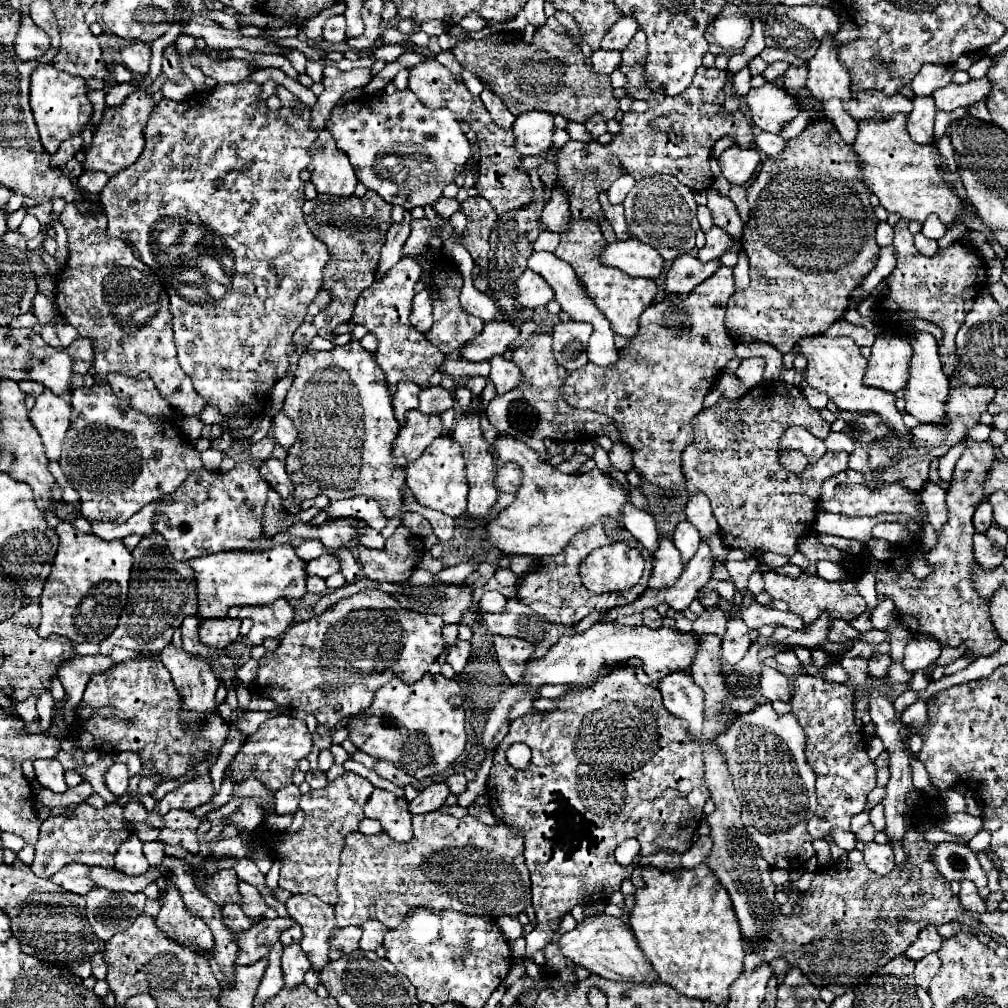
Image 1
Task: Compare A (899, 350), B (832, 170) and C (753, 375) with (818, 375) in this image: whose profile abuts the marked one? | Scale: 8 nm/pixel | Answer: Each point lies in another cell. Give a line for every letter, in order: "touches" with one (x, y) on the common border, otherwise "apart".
A: touches (872, 386)
B: touches (809, 335)
C: apart

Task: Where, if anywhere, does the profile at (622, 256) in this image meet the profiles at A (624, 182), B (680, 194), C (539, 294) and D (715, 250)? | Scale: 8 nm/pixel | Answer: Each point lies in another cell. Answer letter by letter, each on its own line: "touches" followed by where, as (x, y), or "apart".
A: apart
B: touches (649, 246)
C: apart
D: apart

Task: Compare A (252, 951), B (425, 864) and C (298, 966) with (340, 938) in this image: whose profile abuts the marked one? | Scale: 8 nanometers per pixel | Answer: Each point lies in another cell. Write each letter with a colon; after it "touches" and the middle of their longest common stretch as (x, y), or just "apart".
A: apart
B: touches (348, 926)
C: apart

